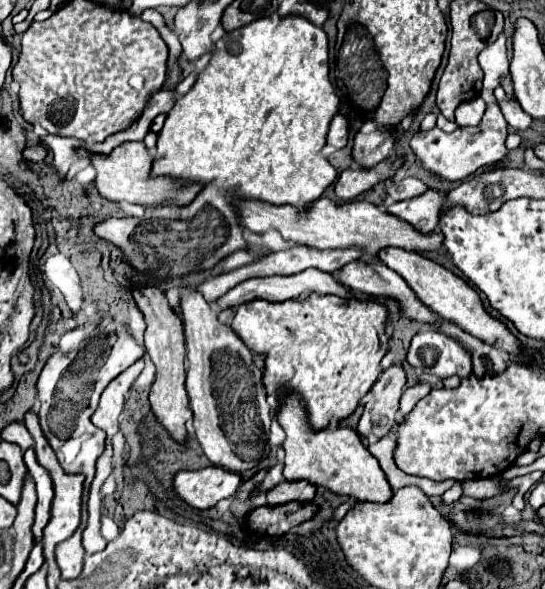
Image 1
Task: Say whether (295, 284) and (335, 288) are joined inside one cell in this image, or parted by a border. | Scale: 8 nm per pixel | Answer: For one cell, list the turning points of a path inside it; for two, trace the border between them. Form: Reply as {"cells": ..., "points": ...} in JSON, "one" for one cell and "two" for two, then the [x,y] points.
{"cells":"one","points":[[315,280]]}

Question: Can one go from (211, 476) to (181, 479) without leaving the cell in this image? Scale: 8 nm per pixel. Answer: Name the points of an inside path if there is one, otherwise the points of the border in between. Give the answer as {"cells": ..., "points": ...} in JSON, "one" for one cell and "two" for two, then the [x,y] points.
{"cells":"one","points":[[190,484]]}

